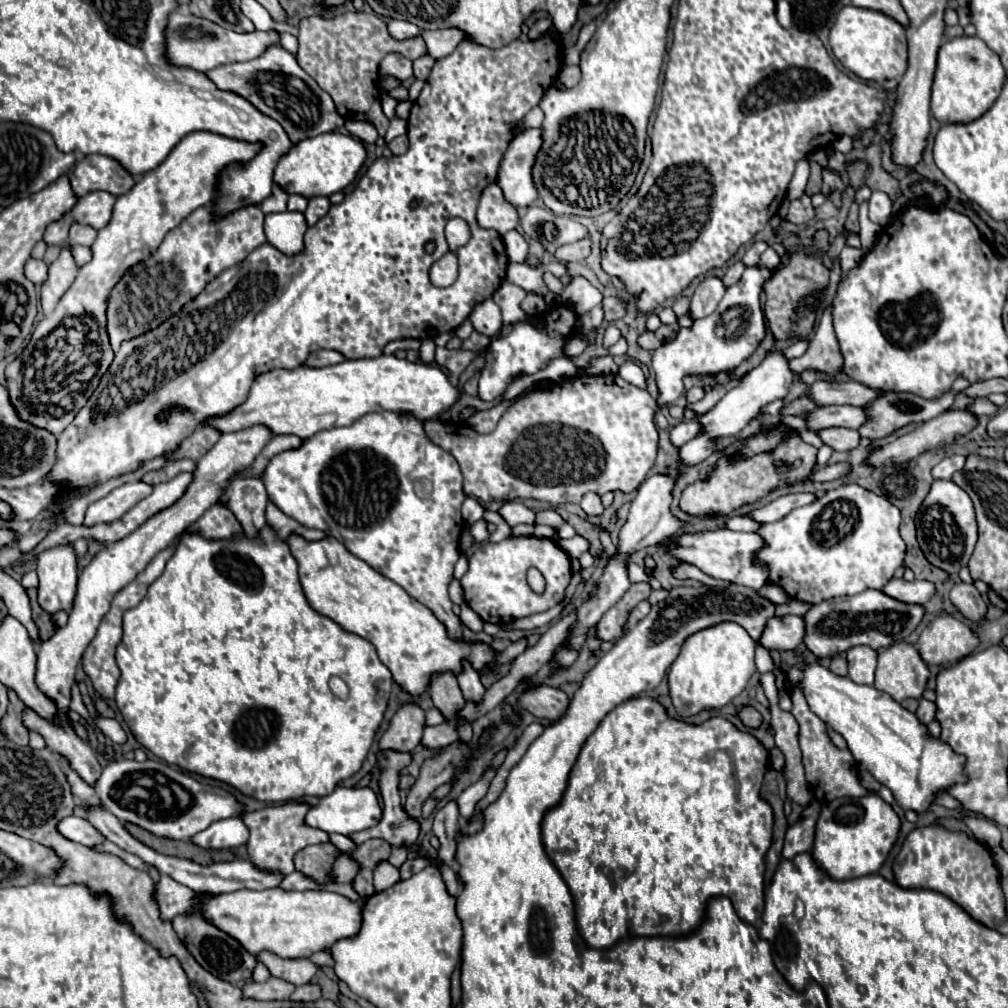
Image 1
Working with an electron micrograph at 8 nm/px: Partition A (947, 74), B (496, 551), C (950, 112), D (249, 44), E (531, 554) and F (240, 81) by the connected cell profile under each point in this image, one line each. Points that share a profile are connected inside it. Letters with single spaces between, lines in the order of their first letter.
A C
B E
D
F

